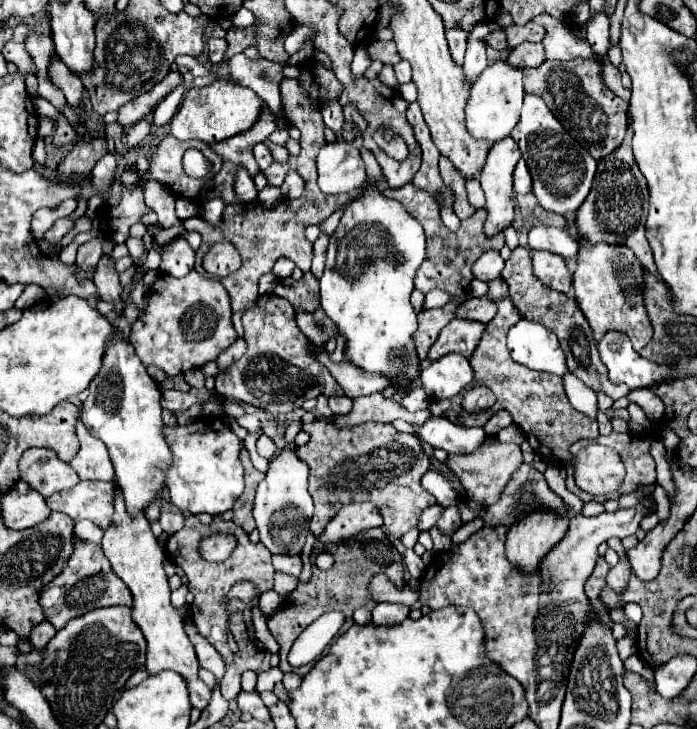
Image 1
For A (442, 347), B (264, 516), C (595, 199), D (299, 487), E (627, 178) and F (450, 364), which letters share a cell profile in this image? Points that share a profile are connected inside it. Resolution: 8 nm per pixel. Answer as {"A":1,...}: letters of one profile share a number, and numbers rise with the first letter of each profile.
{"A":1,"B":2,"C":3,"D":2,"E":3,"F":4}

